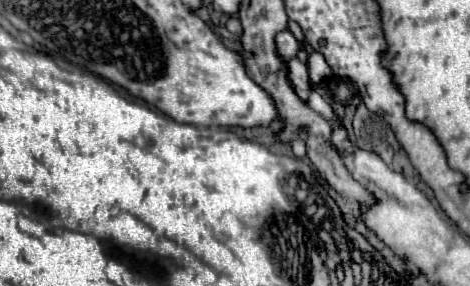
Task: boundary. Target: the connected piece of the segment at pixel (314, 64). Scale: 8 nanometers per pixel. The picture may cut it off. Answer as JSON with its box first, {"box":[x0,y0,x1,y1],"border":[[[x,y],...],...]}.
{"box":[307,52,331,82],"border":[[[311,52],[307,58],[307,64],[309,64],[309,76],[313,82],[321,82],[323,78],[331,76],[331,70],[329,70],[325,58],[321,56],[321,52]]]}

